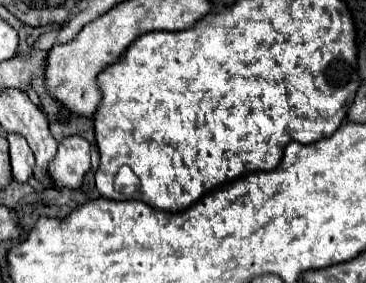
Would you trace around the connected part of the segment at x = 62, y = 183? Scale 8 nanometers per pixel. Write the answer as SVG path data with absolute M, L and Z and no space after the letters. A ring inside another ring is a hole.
M65 137L59 143L55 159L49 163L53 189L77 191L83 185L85 173L91 169L89 143L83 137Z

